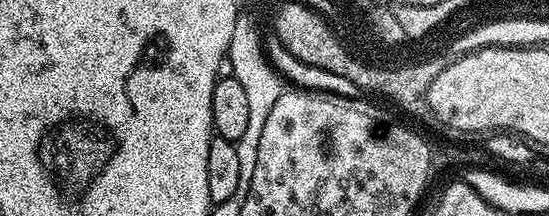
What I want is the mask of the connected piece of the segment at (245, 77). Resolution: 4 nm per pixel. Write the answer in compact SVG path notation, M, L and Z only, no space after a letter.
M240 17L235 23L229 57L233 61L233 78L241 81L249 101L249 126L245 129L244 136L235 144L237 158L241 164L239 189L240 192L246 193L249 189L249 181L253 181L253 169L257 169L257 141L261 141L261 125L265 125L265 117L269 117L269 109L273 109L277 97L285 90L285 83L264 54L260 32L255 32L254 25L247 20L247 17Z

